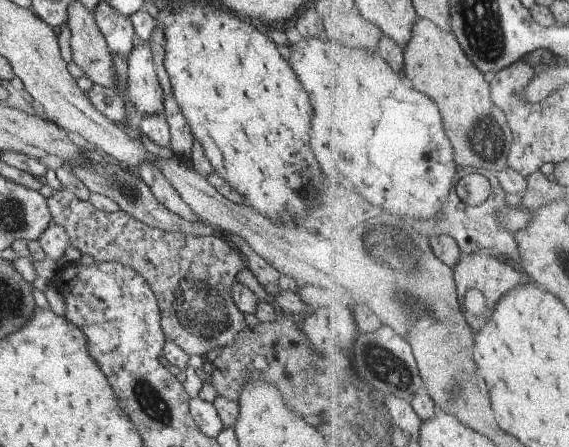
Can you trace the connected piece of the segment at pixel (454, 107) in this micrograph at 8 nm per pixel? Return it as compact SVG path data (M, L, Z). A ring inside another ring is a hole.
M418 18L411 41L405 47L403 72L412 80L412 86L416 86L439 104L448 138L456 148L455 161L460 168L469 166L471 169L486 168L498 172L509 166L508 148L514 142L514 132L510 132L506 144L496 142L496 148L500 150L498 156L494 154L494 158L484 158L472 150L470 132L478 120L490 116L496 118L500 126L506 126L509 122L506 122L507 114L492 100L491 83L486 82L484 73L472 62L453 31L445 31L430 19Z

